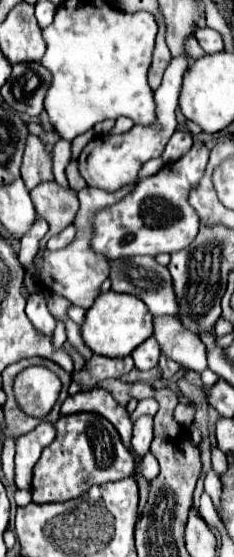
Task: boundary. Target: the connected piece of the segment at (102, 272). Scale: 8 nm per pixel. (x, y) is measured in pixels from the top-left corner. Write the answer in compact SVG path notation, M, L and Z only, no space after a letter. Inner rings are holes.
M85 187L77 193L80 208L73 221L77 228L77 235L75 241L67 247L67 251L45 251L43 253L43 259L41 259L41 287L45 289L51 289L59 295L63 295L65 299L69 299L73 305L77 307L83 307L85 311L93 305L93 301L97 299L99 295L99 287L101 283L107 279L109 275L109 261L91 251L91 239L93 239L93 217L99 209L107 207L107 205L113 205L117 203L123 195L127 195L129 191L133 189L131 187L125 187L117 193L103 193L99 189L93 189L93 187Z

